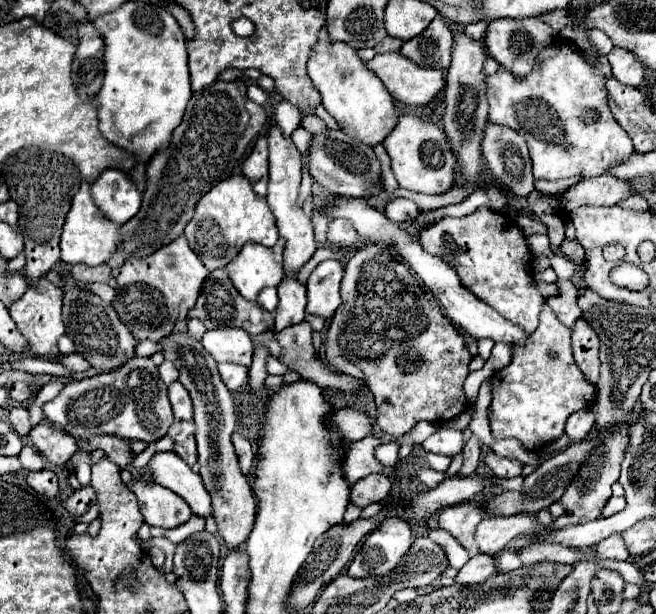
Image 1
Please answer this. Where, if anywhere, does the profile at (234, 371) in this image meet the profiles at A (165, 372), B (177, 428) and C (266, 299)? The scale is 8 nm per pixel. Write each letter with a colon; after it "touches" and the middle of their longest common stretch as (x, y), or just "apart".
A: apart
B: apart
C: apart

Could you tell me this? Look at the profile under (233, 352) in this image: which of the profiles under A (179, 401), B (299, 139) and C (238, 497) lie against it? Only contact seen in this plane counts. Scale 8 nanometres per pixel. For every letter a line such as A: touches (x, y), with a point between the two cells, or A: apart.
A: apart
B: apart
C: touches (208, 353)

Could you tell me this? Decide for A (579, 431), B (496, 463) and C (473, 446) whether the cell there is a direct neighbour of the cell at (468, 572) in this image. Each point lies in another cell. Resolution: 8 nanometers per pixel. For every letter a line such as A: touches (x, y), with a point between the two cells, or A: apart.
A: apart
B: apart
C: apart

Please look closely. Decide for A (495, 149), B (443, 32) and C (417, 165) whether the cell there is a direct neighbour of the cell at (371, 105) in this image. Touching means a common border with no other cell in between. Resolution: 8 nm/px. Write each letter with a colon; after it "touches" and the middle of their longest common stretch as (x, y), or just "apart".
A: apart
B: apart
C: touches (393, 128)

